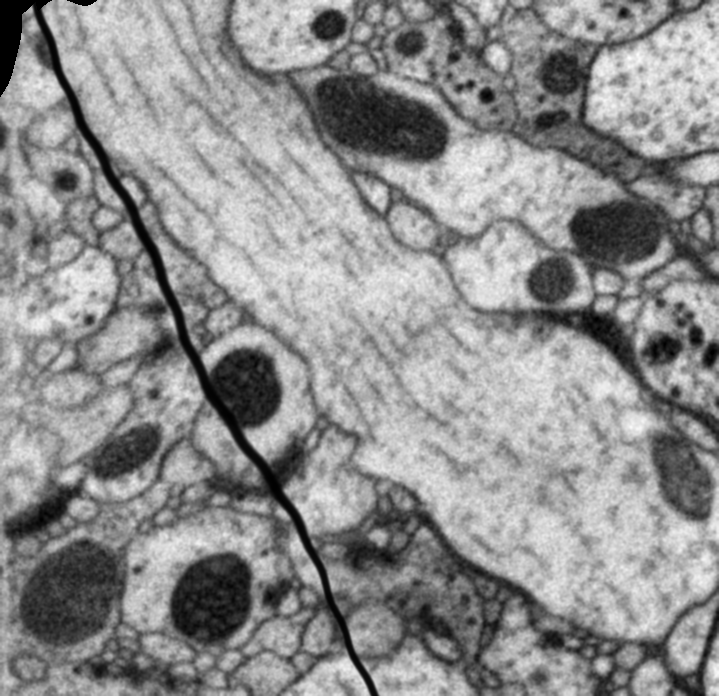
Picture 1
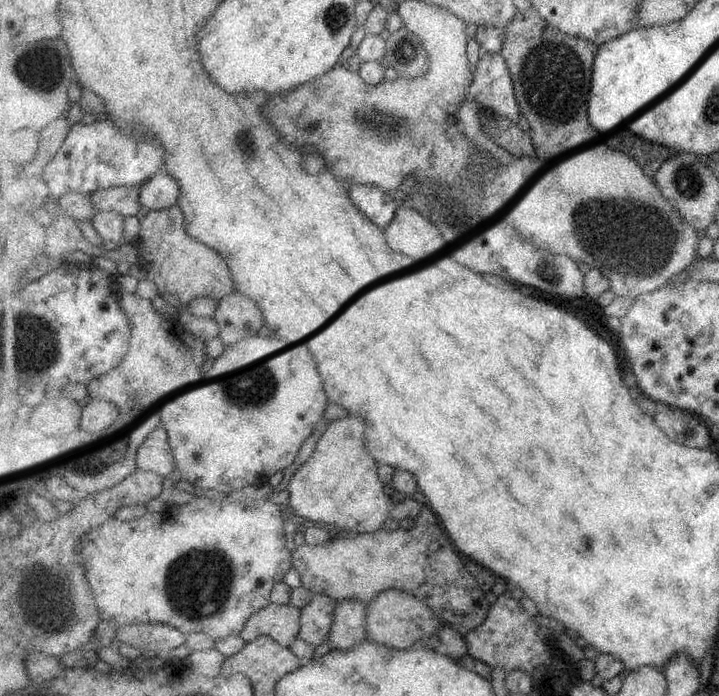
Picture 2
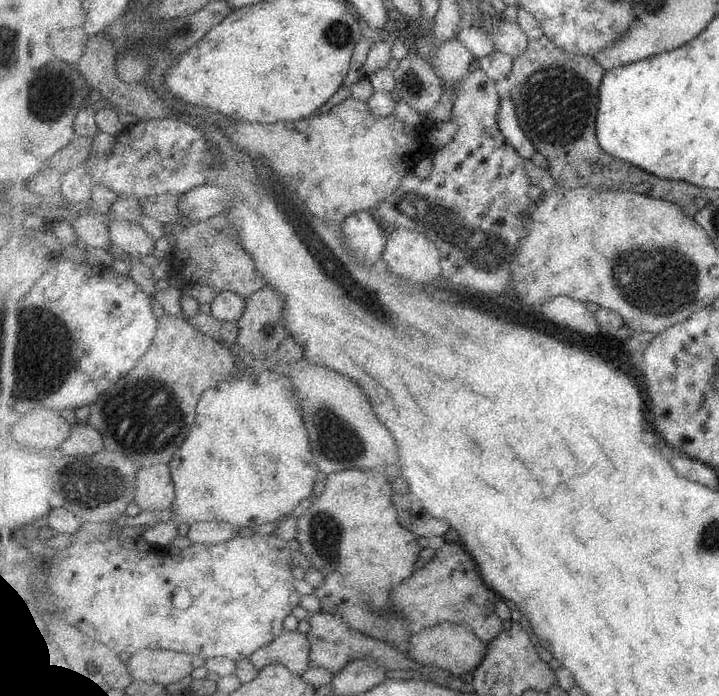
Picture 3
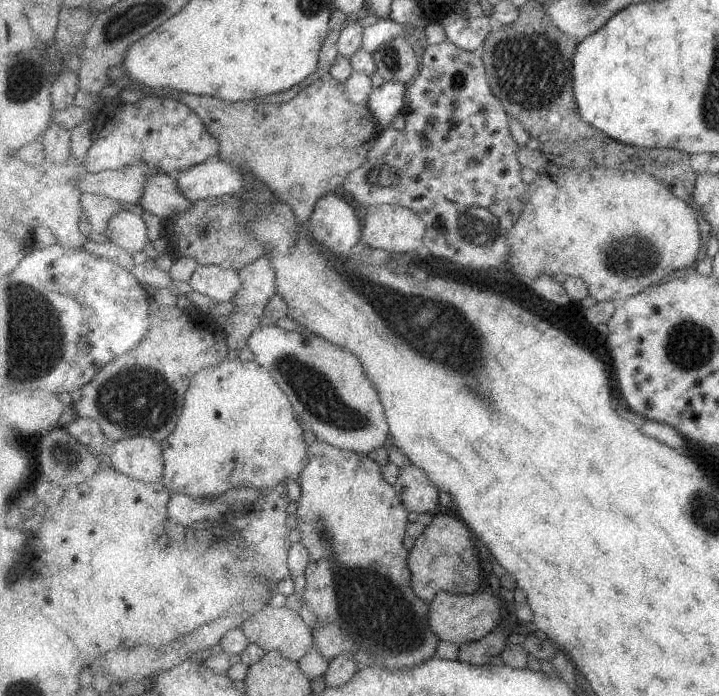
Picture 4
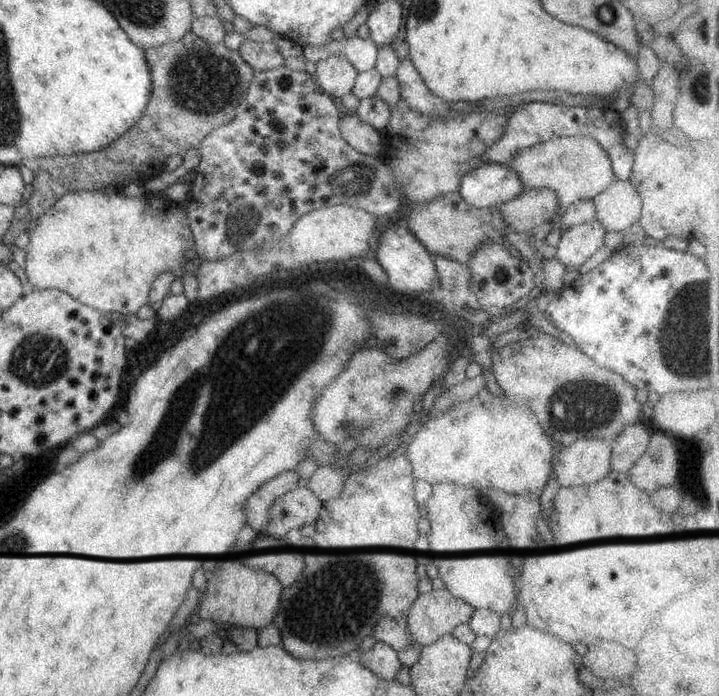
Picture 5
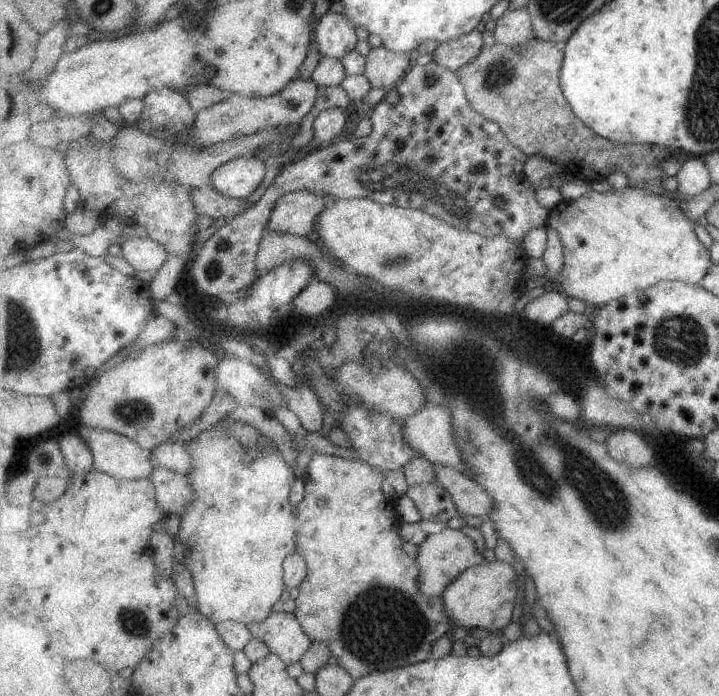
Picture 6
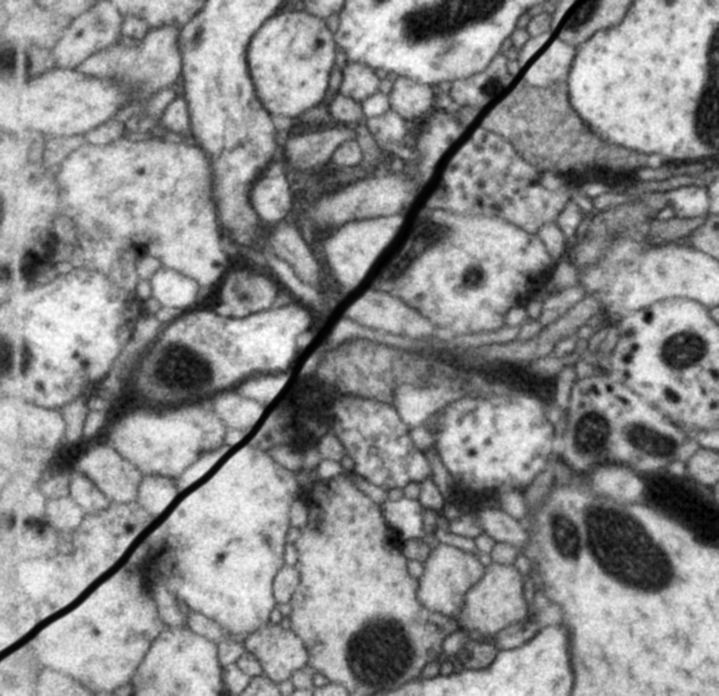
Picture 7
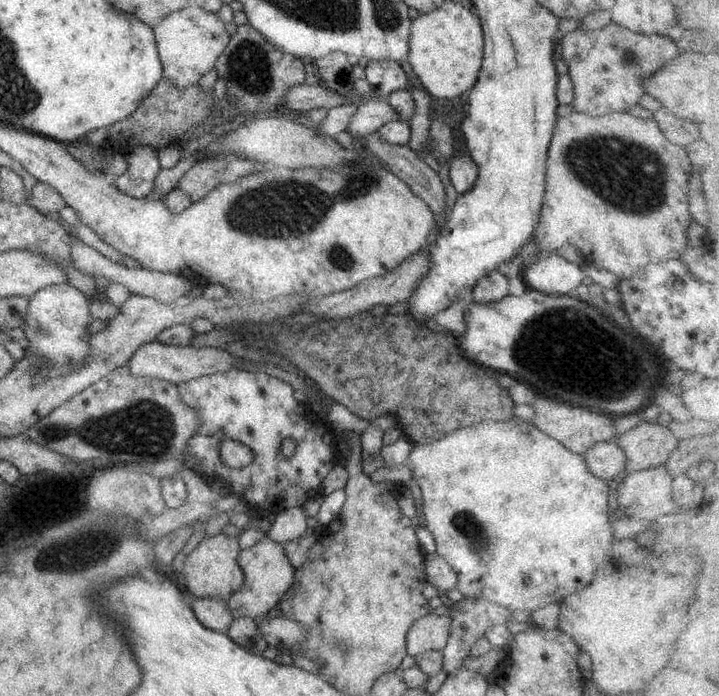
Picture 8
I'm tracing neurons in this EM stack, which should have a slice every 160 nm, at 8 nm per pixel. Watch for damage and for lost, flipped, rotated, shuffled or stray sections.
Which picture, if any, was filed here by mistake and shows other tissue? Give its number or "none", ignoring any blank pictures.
none

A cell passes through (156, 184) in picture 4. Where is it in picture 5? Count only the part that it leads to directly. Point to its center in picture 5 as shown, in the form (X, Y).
(531, 208)

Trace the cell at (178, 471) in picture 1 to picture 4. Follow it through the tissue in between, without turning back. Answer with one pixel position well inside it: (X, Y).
(142, 458)

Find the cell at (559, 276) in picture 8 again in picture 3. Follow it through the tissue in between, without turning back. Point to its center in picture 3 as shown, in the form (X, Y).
(129, 237)

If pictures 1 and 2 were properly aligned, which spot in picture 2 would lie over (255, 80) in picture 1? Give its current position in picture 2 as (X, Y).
(265, 80)

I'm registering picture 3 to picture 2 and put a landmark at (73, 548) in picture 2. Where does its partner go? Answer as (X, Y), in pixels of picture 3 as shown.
(85, 577)

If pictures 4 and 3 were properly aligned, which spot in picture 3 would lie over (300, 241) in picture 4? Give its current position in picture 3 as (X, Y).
(319, 262)

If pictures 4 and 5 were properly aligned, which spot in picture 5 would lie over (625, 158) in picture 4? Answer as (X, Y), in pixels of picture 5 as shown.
(92, 165)

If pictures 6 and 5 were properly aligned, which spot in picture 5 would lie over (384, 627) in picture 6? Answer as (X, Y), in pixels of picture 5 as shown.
(332, 612)

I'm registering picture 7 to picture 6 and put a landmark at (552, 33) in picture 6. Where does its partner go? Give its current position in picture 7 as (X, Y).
(561, 47)

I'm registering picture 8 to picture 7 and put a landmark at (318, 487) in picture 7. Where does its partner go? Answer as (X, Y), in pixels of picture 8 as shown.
(401, 473)

